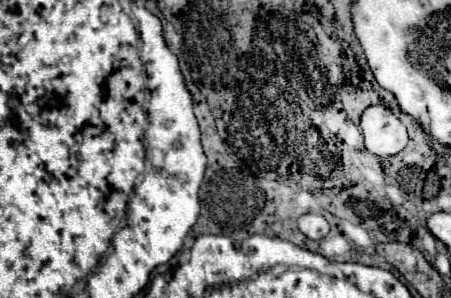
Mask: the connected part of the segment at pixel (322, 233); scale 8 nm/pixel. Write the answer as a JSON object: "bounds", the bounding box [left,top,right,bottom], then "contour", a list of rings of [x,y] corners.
{"bounds":[297,213,329,241],"contour":[[[317,213],[301,215],[297,223],[299,223],[301,233],[307,235],[309,239],[315,239],[315,241],[327,237],[327,233],[329,233],[329,223],[327,223],[327,219],[325,219],[323,215],[317,215]]]}

